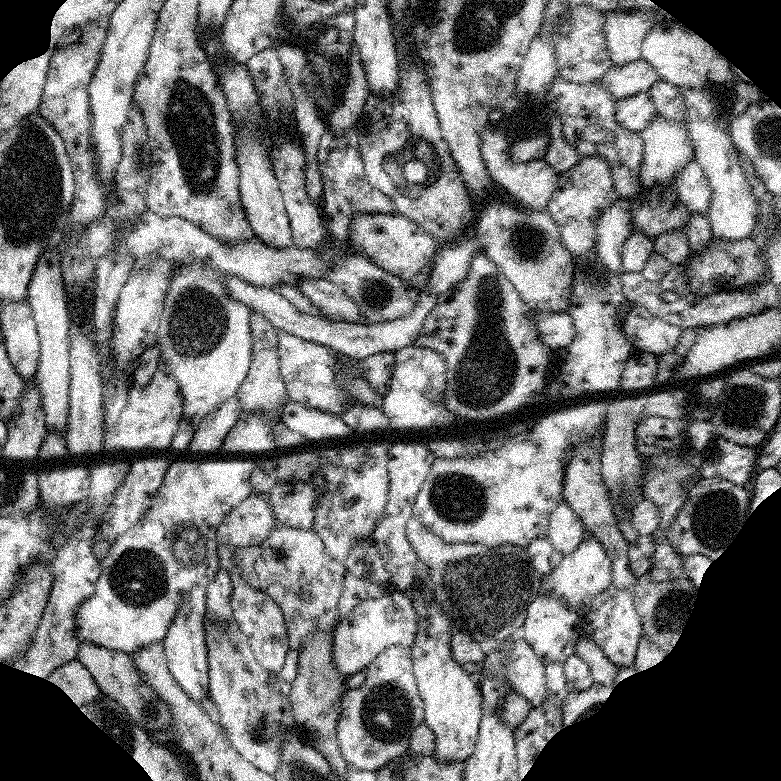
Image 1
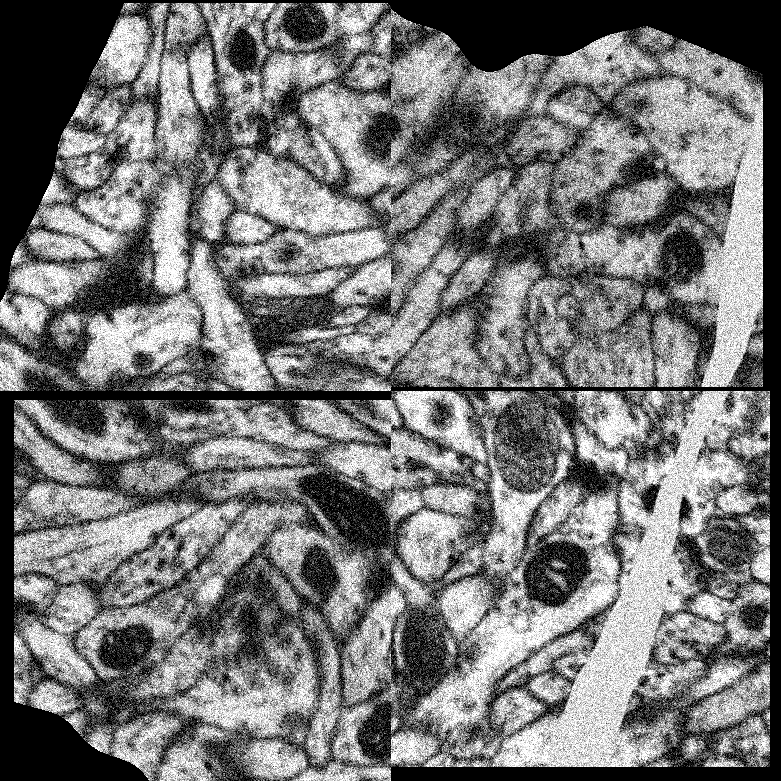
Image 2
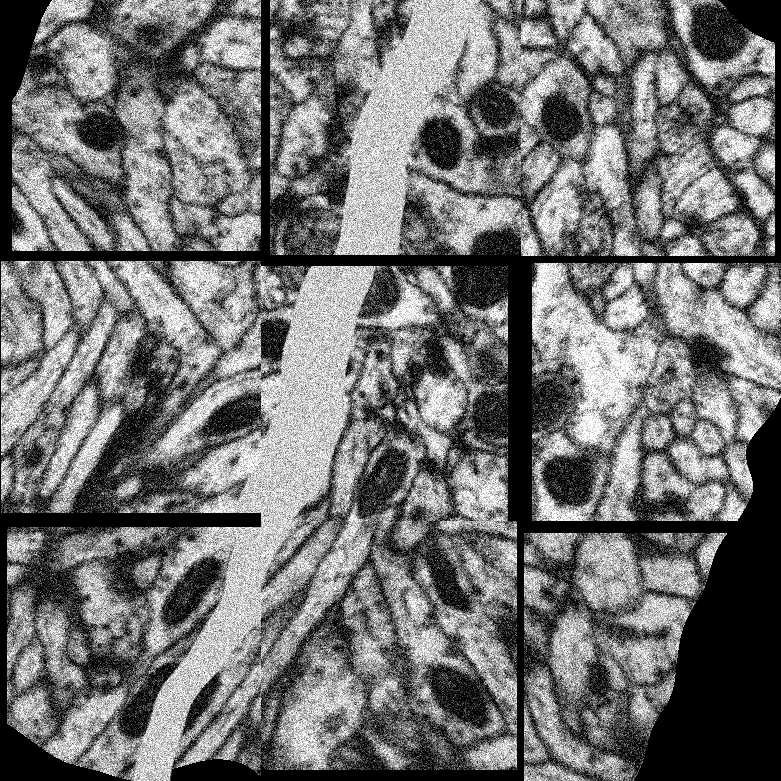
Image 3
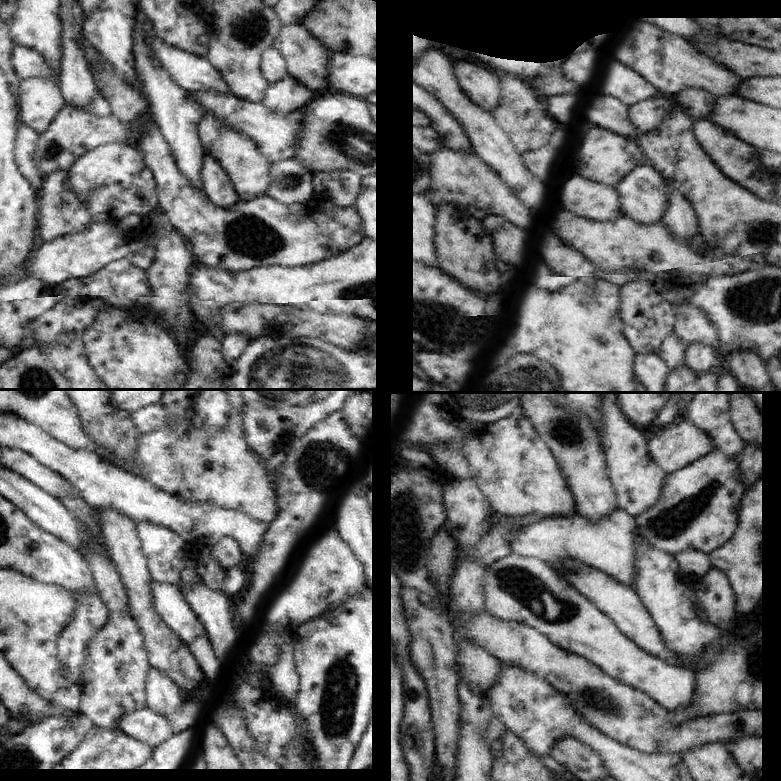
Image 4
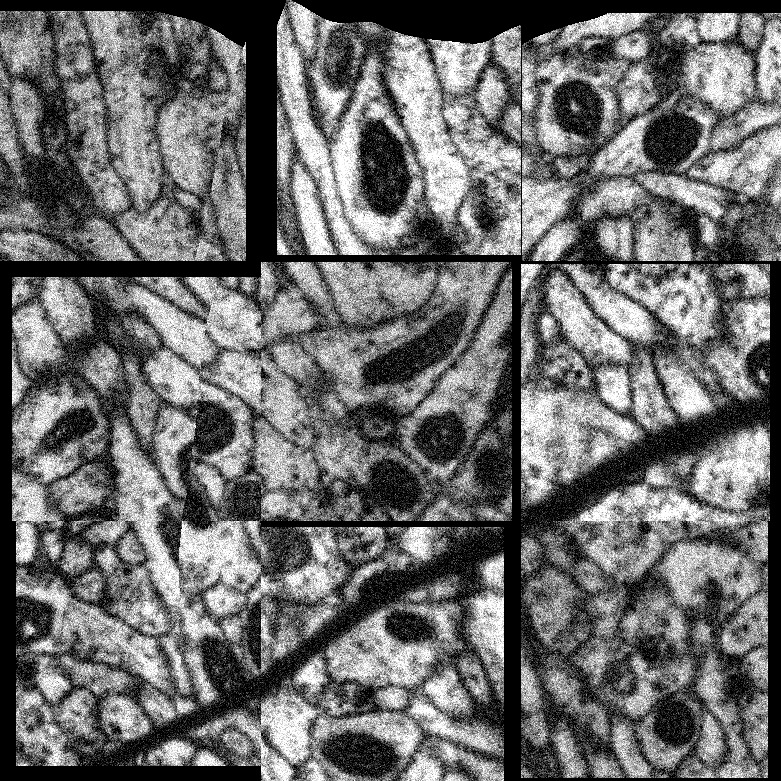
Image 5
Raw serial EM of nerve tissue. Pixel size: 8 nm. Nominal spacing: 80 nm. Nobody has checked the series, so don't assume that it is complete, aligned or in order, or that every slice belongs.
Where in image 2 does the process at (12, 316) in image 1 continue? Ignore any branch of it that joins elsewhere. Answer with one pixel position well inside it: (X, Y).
(241, 228)

